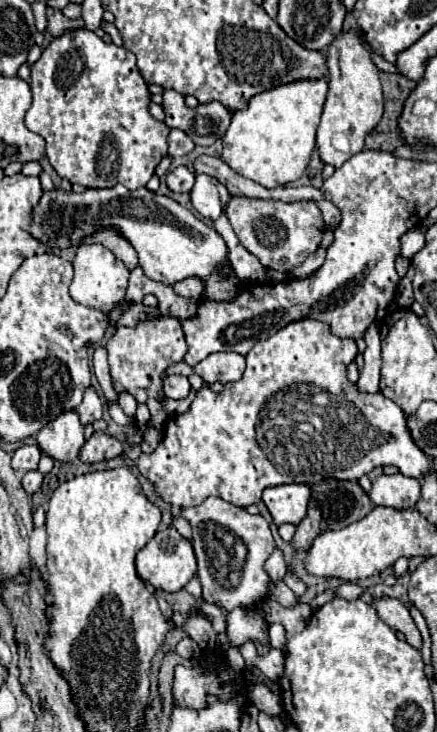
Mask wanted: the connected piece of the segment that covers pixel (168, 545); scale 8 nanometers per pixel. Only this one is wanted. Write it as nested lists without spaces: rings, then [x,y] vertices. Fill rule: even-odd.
[[[168,527],[166,531],[158,531],[150,539],[150,543],[136,555],[136,569],[146,583],[162,591],[176,593],[196,575],[196,555],[192,543],[184,539],[174,527]]]

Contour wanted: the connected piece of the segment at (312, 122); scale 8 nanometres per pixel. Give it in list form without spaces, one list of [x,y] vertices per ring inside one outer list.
[[[318,79],[318,81],[294,81],[254,95],[248,101],[246,109],[232,113],[232,123],[222,137],[222,161],[242,177],[252,179],[264,185],[266,189],[276,189],[280,185],[300,179],[310,163],[310,155],[316,145],[316,129],[320,123],[326,93],[328,93],[328,81]]]

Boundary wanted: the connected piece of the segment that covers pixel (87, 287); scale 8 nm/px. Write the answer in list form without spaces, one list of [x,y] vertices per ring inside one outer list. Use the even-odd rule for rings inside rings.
[[[82,243],[76,251],[76,259],[72,265],[74,265],[74,279],[70,285],[70,295],[74,301],[106,313],[106,311],[112,311],[126,297],[130,269],[122,261],[118,261],[116,255],[104,245]]]

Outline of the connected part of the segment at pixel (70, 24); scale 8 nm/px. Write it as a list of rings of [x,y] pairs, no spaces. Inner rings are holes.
[[[48,7],[48,9],[46,9],[46,17],[48,17],[48,31],[50,31],[54,37],[62,35],[66,29],[78,29],[78,27],[84,27],[82,18],[72,21],[72,19],[64,17],[60,9],[54,9],[54,7]]]

